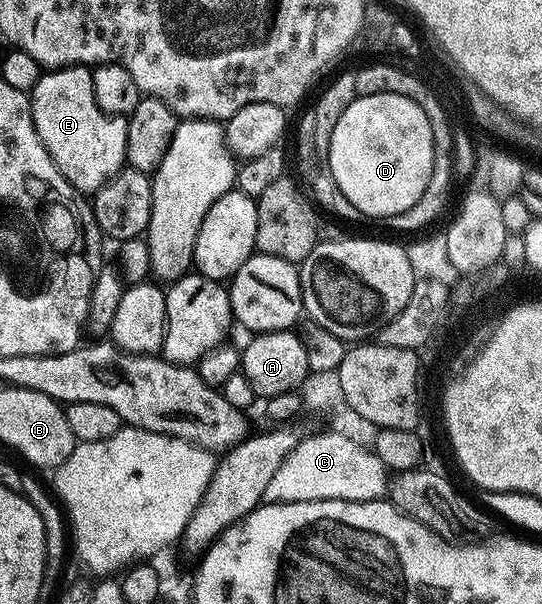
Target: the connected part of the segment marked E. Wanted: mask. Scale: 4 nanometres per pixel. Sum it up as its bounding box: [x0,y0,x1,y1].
[31,66,127,195]

